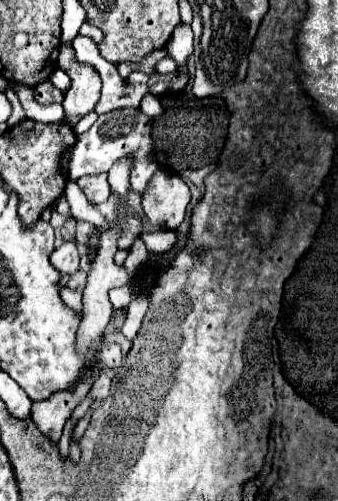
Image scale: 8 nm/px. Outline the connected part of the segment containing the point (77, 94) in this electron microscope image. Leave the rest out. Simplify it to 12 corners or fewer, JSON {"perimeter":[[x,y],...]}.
{"perimeter":[[60,43],[60,68],[72,78],[66,116],[84,116],[100,100],[100,76]]}

